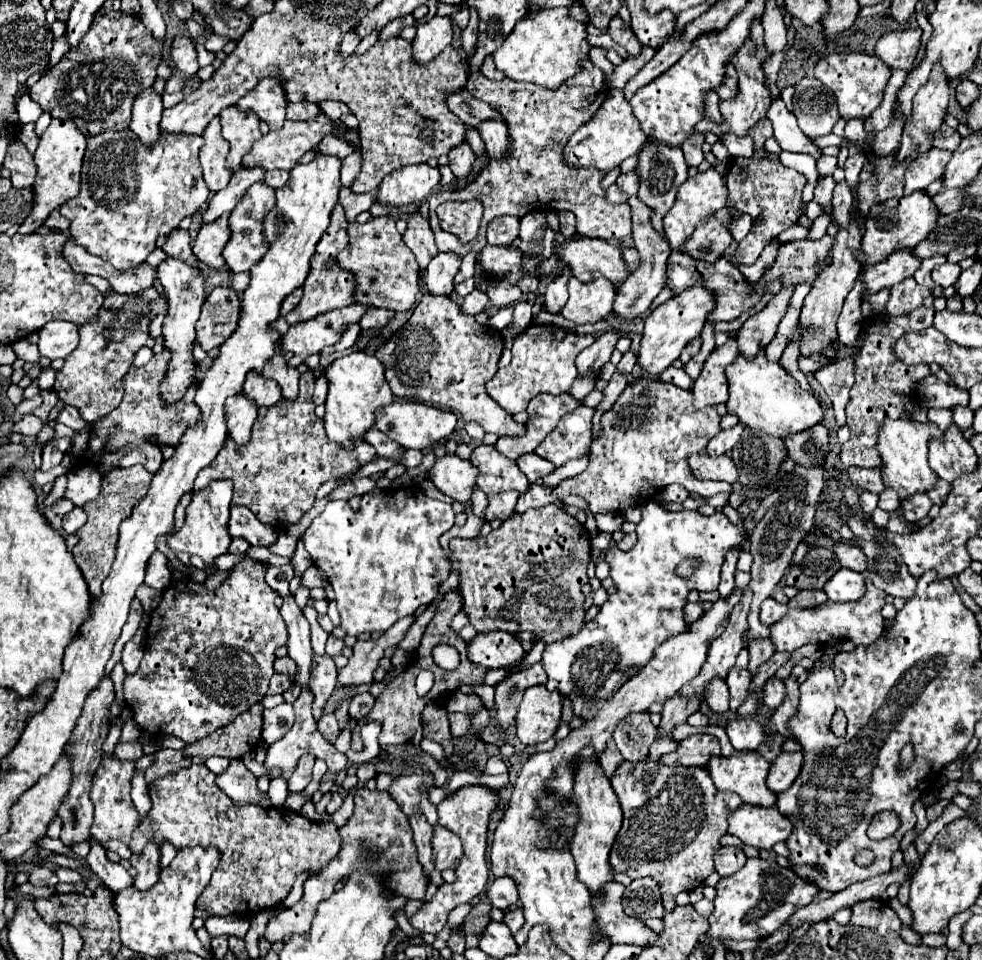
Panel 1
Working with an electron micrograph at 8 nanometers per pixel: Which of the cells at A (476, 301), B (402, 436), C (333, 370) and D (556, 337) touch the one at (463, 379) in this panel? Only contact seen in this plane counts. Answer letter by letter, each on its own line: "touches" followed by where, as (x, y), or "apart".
A: touches (464, 313)
B: touches (428, 404)
C: touches (384, 375)
D: touches (492, 397)

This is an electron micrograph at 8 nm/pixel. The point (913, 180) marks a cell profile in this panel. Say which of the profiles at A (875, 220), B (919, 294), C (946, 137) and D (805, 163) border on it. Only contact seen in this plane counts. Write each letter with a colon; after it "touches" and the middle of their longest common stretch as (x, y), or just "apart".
A: touches (913, 192)
B: apart
C: touches (942, 148)
D: apart

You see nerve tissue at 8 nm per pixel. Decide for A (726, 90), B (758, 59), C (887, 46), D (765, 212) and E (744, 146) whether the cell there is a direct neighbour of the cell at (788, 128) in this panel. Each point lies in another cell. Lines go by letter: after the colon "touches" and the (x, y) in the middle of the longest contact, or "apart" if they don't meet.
A: apart
B: touches (768, 109)
C: apart
D: touches (771, 125)
E: apart

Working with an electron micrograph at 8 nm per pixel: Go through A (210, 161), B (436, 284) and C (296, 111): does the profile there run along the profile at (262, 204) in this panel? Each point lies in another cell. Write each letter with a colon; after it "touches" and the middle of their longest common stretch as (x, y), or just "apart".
A: apart
B: apart
C: apart

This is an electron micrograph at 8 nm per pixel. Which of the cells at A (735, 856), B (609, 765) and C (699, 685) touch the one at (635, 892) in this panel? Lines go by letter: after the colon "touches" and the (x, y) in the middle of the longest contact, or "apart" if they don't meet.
A: apart
B: apart
C: apart

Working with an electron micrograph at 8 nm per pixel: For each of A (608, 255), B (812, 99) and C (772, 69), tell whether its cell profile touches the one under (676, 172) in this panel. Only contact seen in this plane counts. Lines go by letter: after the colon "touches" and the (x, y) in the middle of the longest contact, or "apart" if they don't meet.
A: apart
B: apart
C: apart

